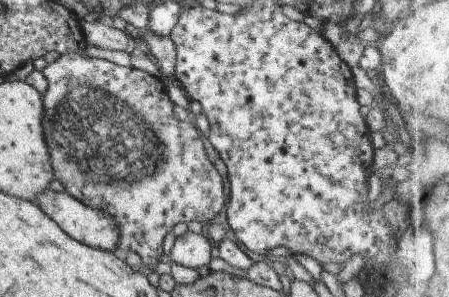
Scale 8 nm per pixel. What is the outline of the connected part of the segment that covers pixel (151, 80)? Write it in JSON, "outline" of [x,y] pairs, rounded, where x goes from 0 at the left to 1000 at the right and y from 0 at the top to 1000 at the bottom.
{"outline":[[[183,172],[151,175],[131,185],[118,209],[102,215],[94,249],[105,279],[102,306],[91,320],[96,333],[96,384],[91,424],[100,485],[105,488],[118,603],[127,603],[143,630],[147,650],[180,677],[187,690],[223,700],[241,714],[261,751],[265,778],[265,808],[261,818],[261,855],[272,869],[276,852],[298,845],[312,865],[314,889],[321,886],[334,899],[352,882],[352,865],[361,859],[361,805],[365,791],[399,751],[419,751],[421,744],[445,744],[448,754],[465,754],[468,737],[494,704],[499,690],[499,643],[494,643],[494,603],[486,576],[472,559],[472,549],[459,532],[448,444],[432,421],[430,404],[403,411],[385,387],[385,347],[370,320],[370,293],[356,266],[330,253],[323,239],[307,229],[278,226],[254,215],[241,202],[223,195],[203,195]]]}

